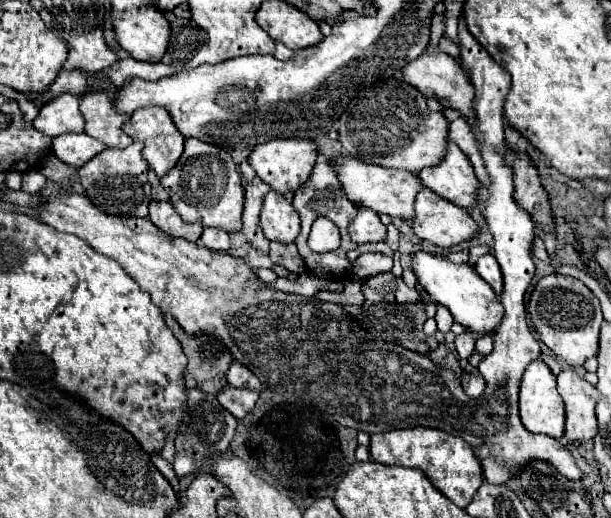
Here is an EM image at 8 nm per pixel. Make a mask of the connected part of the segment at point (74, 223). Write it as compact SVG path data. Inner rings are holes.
M463 16L459 20L459 48L461 66L475 86L473 106L477 126L473 134L493 180L485 218L495 238L493 256L501 266L505 282L503 294L499 296L505 314L493 334L493 352L481 360L481 376L487 388L479 398L469 398L461 390L457 372L435 364L427 354L423 356L399 344L371 340L341 304L325 304L315 298L275 290L261 282L243 258L227 252L211 252L183 238L171 238L155 228L149 218L109 216L95 208L85 194L75 192L41 198L35 206L37 218L61 232L83 238L95 252L117 260L151 294L163 314L173 316L189 336L215 336L227 346L233 360L247 366L275 394L297 394L297 398L331 414L339 424L367 434L425 426L461 436L479 458L489 484L505 484L533 460L549 462L563 476L579 480L583 474L569 450L551 436L529 432L521 424L517 408L523 372L529 362L541 356L541 350L527 328L523 302L525 290L535 274L531 256L535 226L513 198L513 174L505 164L503 102L511 88L511 76L471 36Z

